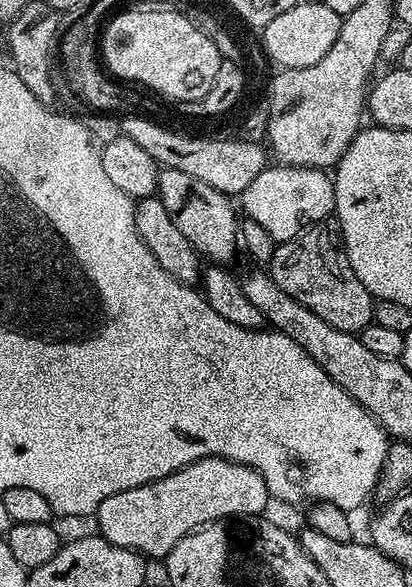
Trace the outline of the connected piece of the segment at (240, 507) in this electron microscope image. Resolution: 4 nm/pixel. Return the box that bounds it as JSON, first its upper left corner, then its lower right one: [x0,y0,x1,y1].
[94,457,268,559]

